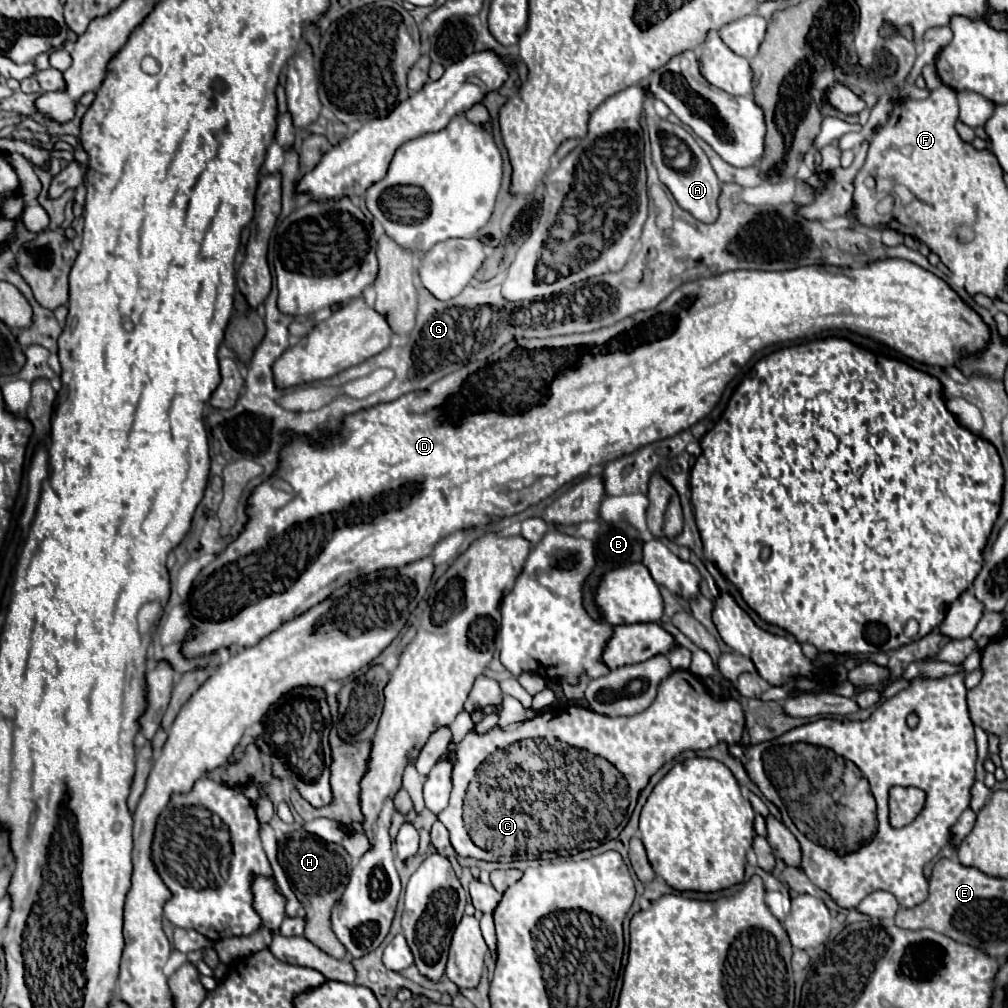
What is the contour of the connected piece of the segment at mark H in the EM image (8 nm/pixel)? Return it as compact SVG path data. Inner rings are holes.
M302 829L294 831L284 843L280 843L280 853L278 853L278 861L290 881L290 889L294 891L294 895L298 897L302 909L304 909L304 917L306 917L306 931L304 937L308 941L312 941L318 949L322 949L324 953L332 955L334 959L344 959L346 957L346 949L344 945L338 941L338 937L334 935L332 927L330 927L330 911L334 907L334 903L342 897L346 885L348 885L348 867L344 857L338 853L336 845L330 845Z

